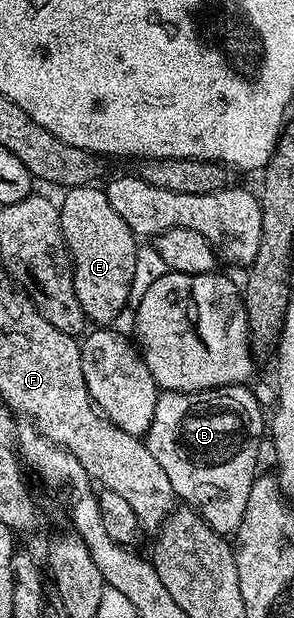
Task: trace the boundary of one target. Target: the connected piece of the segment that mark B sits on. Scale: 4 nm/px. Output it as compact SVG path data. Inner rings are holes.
M249 385L240 386L217 386L215 390L197 390L191 394L185 394L179 390L168 390L159 393L156 400L156 412L152 416L152 424L148 428L148 432L144 435L144 441L147 448L152 452L152 456L156 456L160 468L164 468L164 472L168 472L168 481L171 482L175 495L179 499L182 498L189 509L197 511L199 515L206 521L208 525L217 533L223 536L230 536L237 531L240 520L244 516L244 508L248 508L248 492L252 492L252 484L256 475L259 473L258 453L262 450L262 433L267 433L268 426L262 423L262 406L258 403L256 395L250 391Z

